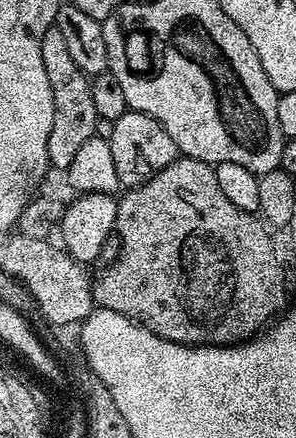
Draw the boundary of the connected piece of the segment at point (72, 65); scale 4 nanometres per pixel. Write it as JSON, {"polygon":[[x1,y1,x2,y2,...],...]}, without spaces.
{"polygon":[[50,26,41,36,41,61,45,64,45,76,49,76,49,89,53,91,53,129,49,131,49,163,59,172,65,172,73,164,81,144,96,137,95,125,100,121,97,108,93,108,91,78,84,74,73,60,73,55,64,38,61,28]]}

